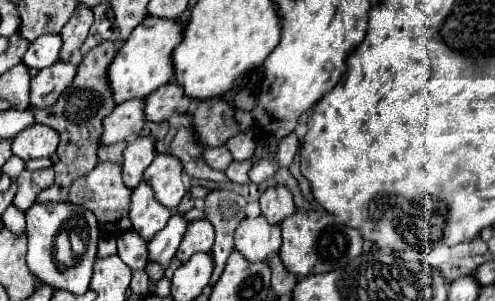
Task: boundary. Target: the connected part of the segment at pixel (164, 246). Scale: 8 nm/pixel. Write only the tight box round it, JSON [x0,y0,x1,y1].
[147,214,187,270]

